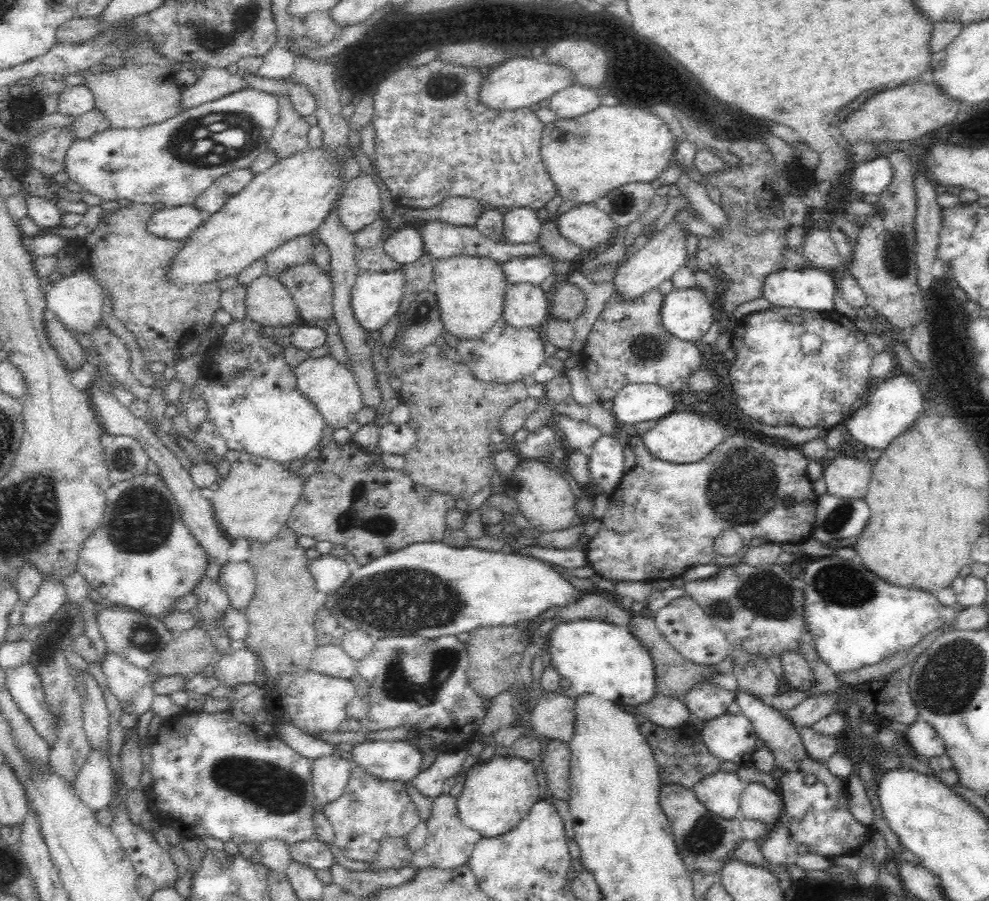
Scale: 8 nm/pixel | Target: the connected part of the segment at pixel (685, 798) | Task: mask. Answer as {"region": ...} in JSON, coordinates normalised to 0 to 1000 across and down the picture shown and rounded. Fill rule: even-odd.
{"region":[[[669,871],[665,891],[667,891],[667,898],[675,907],[690,956],[695,963],[699,967],[712,966],[726,970],[728,963],[737,954],[738,947],[751,930],[746,908],[734,910],[718,903],[705,887],[701,875],[692,875],[688,871]]]}

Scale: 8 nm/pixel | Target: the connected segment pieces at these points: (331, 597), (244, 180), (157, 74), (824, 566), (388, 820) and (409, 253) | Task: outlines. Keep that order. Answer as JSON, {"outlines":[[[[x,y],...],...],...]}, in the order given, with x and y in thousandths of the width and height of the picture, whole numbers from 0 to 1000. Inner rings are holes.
{"outlines":[[[[432,602],[432,603],[417,603],[412,607],[406,607],[400,613],[392,613],[380,618],[378,622],[374,622],[372,626],[358,628],[354,642],[348,646],[338,657],[333,657],[329,661],[329,668],[326,675],[332,677],[338,687],[341,689],[343,696],[346,696],[350,701],[356,701],[358,699],[366,699],[370,701],[370,705],[376,708],[379,713],[384,708],[390,708],[390,706],[425,706],[426,708],[433,708],[439,710],[445,708],[445,706],[464,706],[467,703],[476,701],[478,697],[483,696],[497,696],[506,694],[522,694],[523,691],[534,689],[539,690],[543,688],[544,684],[554,677],[557,673],[570,674],[578,668],[584,667],[585,657],[568,642],[560,630],[558,626],[546,620],[542,620],[538,617],[529,617],[526,615],[515,614],[512,609],[507,612],[493,612],[486,610],[482,607],[460,608],[453,604],[445,602]]],[[[243,186],[226,193],[214,203],[200,220],[197,222],[196,230],[200,233],[208,233],[212,238],[220,235],[233,218],[243,213],[251,203],[258,198],[258,194],[252,186]]],[[[127,39],[118,44],[118,51],[124,55],[122,62],[129,71],[123,73],[123,75],[115,74],[112,80],[87,82],[84,89],[84,93],[93,102],[96,120],[103,124],[104,129],[110,134],[112,142],[115,143],[145,142],[175,131],[183,124],[181,109],[184,100],[188,98],[177,88],[179,68],[164,63],[156,52],[152,52],[152,46],[135,43],[132,50],[129,50],[129,42],[133,42],[133,39]]],[[[844,615],[822,622],[815,628],[809,640],[813,646],[813,696],[827,728],[836,737],[843,749],[868,744],[889,736],[902,726],[914,724],[926,717],[934,706],[945,705],[954,693],[965,690],[969,684],[966,675],[953,673],[947,661],[931,655],[909,653],[890,644],[878,635],[869,622],[853,622]]],[[[355,851],[355,860],[348,876],[348,881],[338,890],[329,892],[327,901],[339,923],[339,937],[346,948],[356,956],[378,957],[385,937],[392,929],[412,929],[425,913],[425,907],[421,893],[418,891],[415,880],[412,878],[412,869],[399,866],[384,866],[373,860],[366,851]]],[[[410,251],[395,253],[383,276],[406,295],[421,291],[431,280],[423,255]]]]}

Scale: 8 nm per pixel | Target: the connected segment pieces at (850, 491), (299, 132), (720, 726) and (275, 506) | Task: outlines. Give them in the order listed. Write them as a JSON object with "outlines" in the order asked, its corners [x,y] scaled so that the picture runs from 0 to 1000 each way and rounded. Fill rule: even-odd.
{"outlines":[[[[847,507],[832,522],[835,546],[849,554],[873,554],[879,542],[883,514]]],[[[288,107],[281,109],[282,133],[272,156],[272,165],[282,178],[307,169],[311,164],[312,139],[297,123],[295,113]]],[[[749,791],[712,800],[708,815],[718,836],[730,845],[748,848],[764,832],[764,814]]],[[[231,498],[228,508],[234,517],[231,529],[221,533],[221,542],[212,555],[225,595],[235,602],[240,597],[268,603],[277,599],[303,555],[308,532],[289,522],[290,516],[247,501]]]]}

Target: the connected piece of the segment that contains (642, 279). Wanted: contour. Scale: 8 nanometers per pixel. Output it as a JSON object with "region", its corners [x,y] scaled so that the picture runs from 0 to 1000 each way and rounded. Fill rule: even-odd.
{"region":[[[679,245],[671,255],[661,260],[654,271],[645,274],[642,282],[629,295],[627,295],[621,306],[619,306],[620,326],[638,334],[650,330],[654,324],[665,321],[665,317],[672,311],[678,311],[679,305],[694,290],[694,255]]]}

